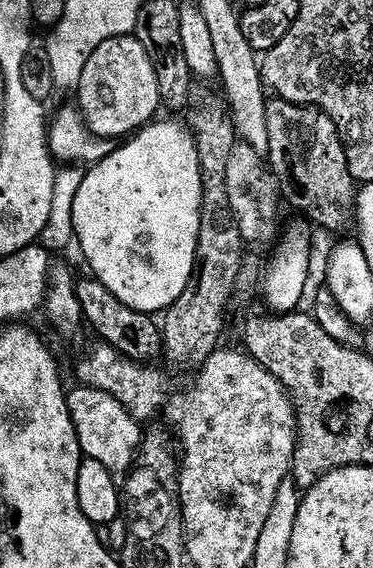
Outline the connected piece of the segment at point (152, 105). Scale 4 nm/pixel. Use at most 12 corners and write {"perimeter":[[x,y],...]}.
{"perimeter":[[132,35],[87,55],[75,90],[91,133],[124,138],[161,105]]}

